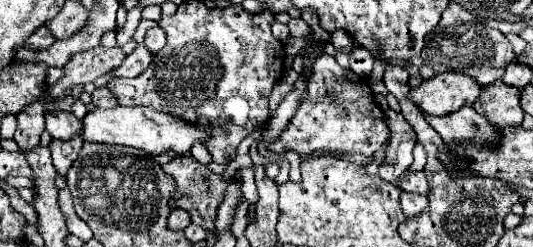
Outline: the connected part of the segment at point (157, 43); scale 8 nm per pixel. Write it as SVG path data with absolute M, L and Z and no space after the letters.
M159 26L155 28L149 28L147 34L145 34L145 48L151 52L151 54L157 54L161 48L165 46L165 34Z

